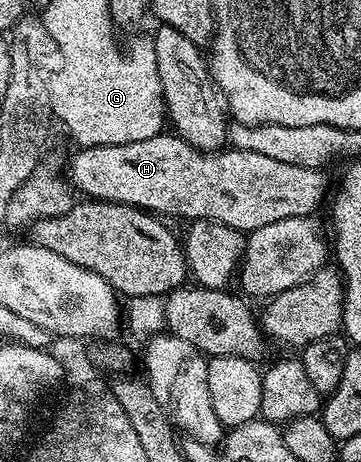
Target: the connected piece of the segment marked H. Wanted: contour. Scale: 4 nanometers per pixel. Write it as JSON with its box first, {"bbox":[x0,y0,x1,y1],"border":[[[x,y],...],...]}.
{"bbox":[70,131,329,231],"border":[[[163,131],[156,137],[143,139],[141,142],[81,148],[77,153],[72,161],[70,181],[76,189],[78,187],[84,192],[81,194],[85,198],[134,205],[137,209],[147,209],[153,215],[169,213],[172,217],[217,221],[241,231],[253,231],[294,216],[311,217],[317,212],[315,209],[323,203],[324,196],[325,201],[329,196],[328,177],[324,169],[278,163],[278,159],[258,155],[258,151],[242,151],[231,147],[219,151],[201,151],[172,131]]]}

